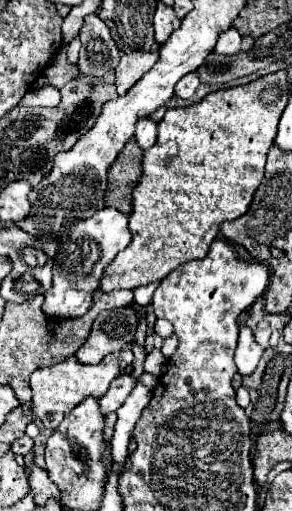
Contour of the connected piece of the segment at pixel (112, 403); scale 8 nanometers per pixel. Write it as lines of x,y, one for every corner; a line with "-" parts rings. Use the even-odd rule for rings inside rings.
119,375
119,377
111,383
109,391
107,391
107,393
101,397
101,401
99,401
99,407
101,407
103,417
107,417
109,413
117,411
117,409
123,405
123,401
127,399
127,395
133,391
133,385
135,385
135,379
133,379
131,375

